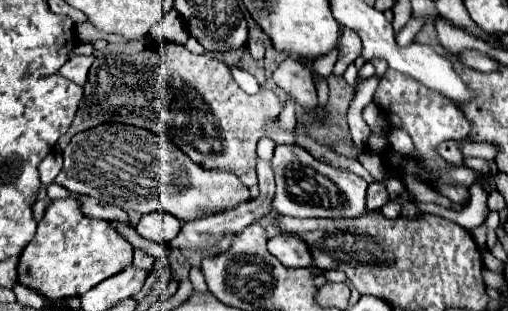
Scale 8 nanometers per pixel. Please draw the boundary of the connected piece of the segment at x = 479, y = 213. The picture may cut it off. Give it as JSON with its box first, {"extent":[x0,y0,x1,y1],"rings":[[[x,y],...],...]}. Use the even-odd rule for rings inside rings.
{"extent":[416,183,490,230],"rings":[[[475,183],[473,187],[469,188],[470,201],[467,206],[464,206],[459,212],[451,209],[444,209],[435,204],[416,203],[423,212],[431,213],[447,220],[451,220],[464,227],[467,230],[482,224],[490,213],[487,206],[488,194],[486,190],[481,187],[480,183]]]}

